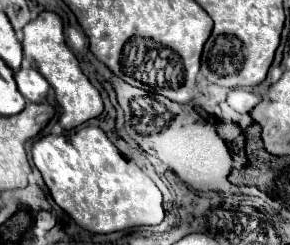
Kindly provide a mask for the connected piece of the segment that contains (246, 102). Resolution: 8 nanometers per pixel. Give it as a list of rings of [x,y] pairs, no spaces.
[[[231,90],[229,96],[227,96],[227,104],[229,104],[233,110],[245,114],[245,112],[249,112],[253,106],[259,104],[259,96],[253,94],[253,92],[247,92],[247,90]]]

